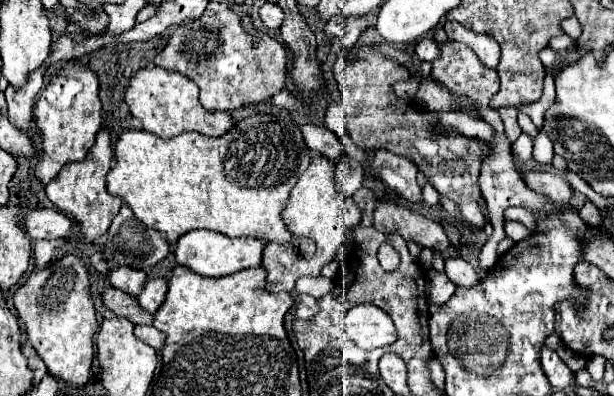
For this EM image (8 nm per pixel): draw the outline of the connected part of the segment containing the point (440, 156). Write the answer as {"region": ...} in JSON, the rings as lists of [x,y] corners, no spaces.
{"region":[[[361,45],[345,51],[337,57],[333,66],[334,78],[343,100],[345,117],[349,123],[349,137],[361,149],[387,149],[395,155],[411,159],[427,177],[427,181],[439,191],[439,195],[449,197],[457,203],[463,219],[473,227],[481,229],[485,225],[479,209],[479,169],[481,161],[487,157],[489,149],[485,141],[475,141],[451,133],[447,137],[433,137],[427,113],[417,111],[409,101],[399,99],[391,85],[405,79],[405,67],[393,59],[383,57],[373,45]]]}

